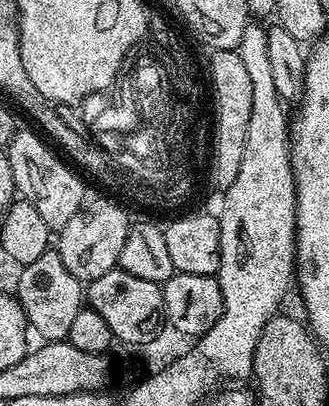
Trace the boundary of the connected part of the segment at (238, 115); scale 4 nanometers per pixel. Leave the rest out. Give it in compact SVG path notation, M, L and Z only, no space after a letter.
M217 49L211 54L212 62L208 69L212 72L211 94L218 97L216 122L220 125L216 133L218 148L211 152L212 185L217 191L223 191L234 183L238 167L242 163L242 151L246 151L246 127L250 123L250 106L254 87L250 83L246 66L236 54L235 49Z

